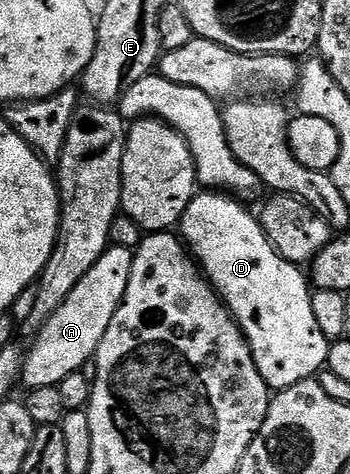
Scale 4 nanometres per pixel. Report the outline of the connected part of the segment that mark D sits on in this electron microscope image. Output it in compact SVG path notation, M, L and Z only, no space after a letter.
M198 193L188 205L188 209L184 213L180 224L180 235L184 240L185 246L188 248L189 254L196 260L199 268L204 272L205 278L209 279L211 287L222 297L222 302L226 304L226 308L230 310L230 314L234 316L238 326L246 335L246 340L250 346L252 357L256 361L256 369L260 369L260 377L264 377L264 381L270 386L271 392L277 393L288 389L292 385L296 385L305 379L315 378L327 366L330 357L331 340L324 337L324 333L320 333L320 325L316 325L316 316L312 314L312 294L311 284L308 282L307 276L304 274L303 268L296 263L284 261L284 257L280 257L280 253L276 253L276 249L272 249L272 245L268 241L268 237L264 233L259 216L249 211L245 202L239 201L237 198L231 197L226 193Z

